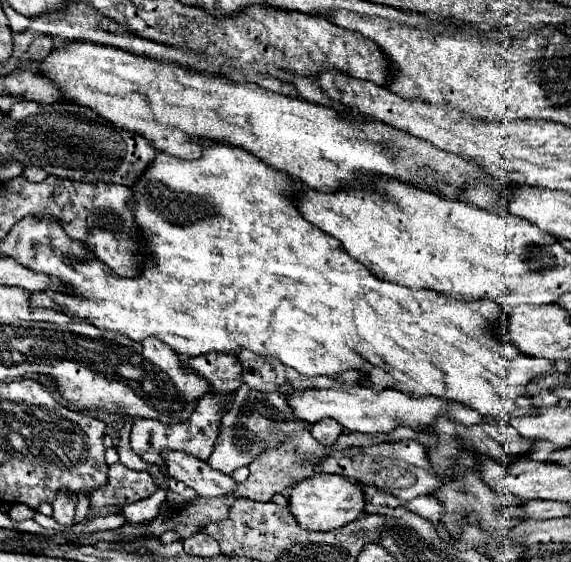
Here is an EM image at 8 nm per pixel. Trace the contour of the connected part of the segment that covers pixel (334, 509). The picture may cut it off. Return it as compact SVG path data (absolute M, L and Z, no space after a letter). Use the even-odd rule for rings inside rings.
M316 473L298 481L290 493L290 513L294 513L296 521L300 521L300 525L304 525L304 529L310 531L330 531L344 527L346 523L358 519L364 513L364 503L366 497L362 485L354 483L344 475Z

